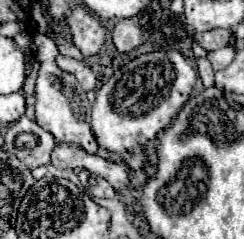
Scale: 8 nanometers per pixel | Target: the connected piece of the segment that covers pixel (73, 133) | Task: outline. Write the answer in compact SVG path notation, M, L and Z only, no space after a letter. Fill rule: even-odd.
M36 34L34 36L34 54L40 58L40 68L38 68L38 78L36 78L36 124L40 124L44 130L54 134L58 142L66 144L78 144L90 154L104 154L100 146L96 144L92 130L90 130L90 110L92 104L86 98L86 92L82 90L80 82L68 72L58 70L56 66L56 56L58 46L46 36L46 34Z

